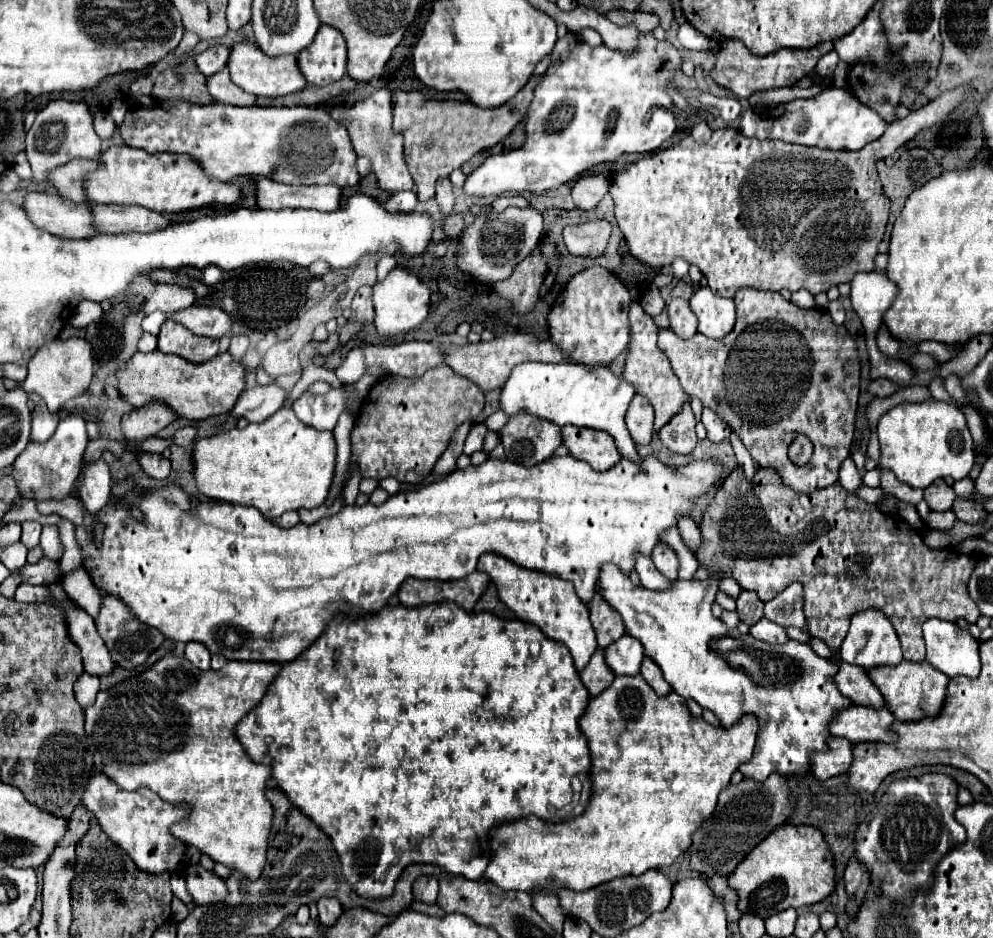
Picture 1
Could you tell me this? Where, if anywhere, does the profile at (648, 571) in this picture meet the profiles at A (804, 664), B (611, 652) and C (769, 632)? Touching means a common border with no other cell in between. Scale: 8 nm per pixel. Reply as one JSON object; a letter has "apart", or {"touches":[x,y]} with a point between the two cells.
{"A":{"touches":[657,590]},"B":"apart","C":"apart"}

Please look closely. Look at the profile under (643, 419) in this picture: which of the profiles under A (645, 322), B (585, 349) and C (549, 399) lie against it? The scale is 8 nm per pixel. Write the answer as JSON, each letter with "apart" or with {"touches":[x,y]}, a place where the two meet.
{"A":{"touches":[652,406]},"B":"apart","C":{"touches":[625,422]}}

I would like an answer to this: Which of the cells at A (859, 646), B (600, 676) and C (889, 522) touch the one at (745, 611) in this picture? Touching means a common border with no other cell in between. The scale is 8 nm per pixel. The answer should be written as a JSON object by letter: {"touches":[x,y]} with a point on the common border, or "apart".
{"A":"apart","B":"apart","C":{"touches":[756,594]}}

